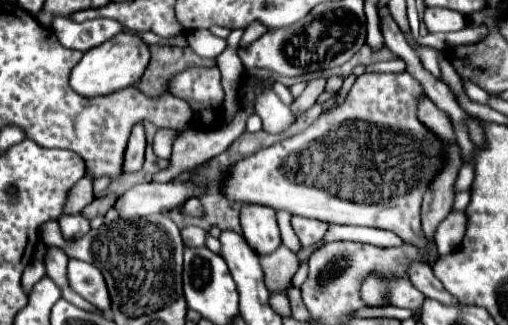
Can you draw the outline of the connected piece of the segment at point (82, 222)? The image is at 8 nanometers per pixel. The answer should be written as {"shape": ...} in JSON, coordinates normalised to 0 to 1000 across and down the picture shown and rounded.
{"shape":[[[156,658],[120,665],[116,695],[120,695],[120,720],[128,726],[128,738],[156,738],[159,726],[167,726],[175,714],[175,683],[167,671],[159,671]]]}

